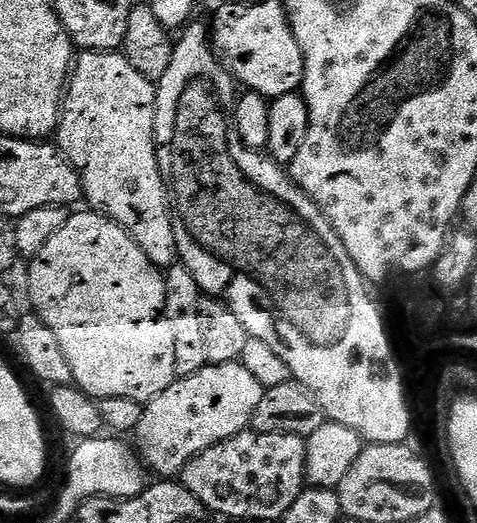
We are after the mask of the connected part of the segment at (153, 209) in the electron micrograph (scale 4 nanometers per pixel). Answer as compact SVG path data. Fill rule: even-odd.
M111 51L108 53L92 53L83 52L81 56L75 60L72 66L72 72L68 78L68 84L64 90L62 98L62 116L58 119L58 132L56 134L57 148L62 150L70 165L78 172L78 177L82 181L82 196L85 204L93 212L103 213L105 217L109 217L120 226L125 233L136 242L144 251L144 255L148 255L148 259L159 269L165 271L179 260L178 244L176 243L176 231L174 224L170 218L170 196L166 193L166 184L162 178L162 172L158 166L158 147L154 144L154 120L156 119L156 92L155 82L144 79L144 75L140 75L140 71L136 71L136 67L132 67L132 63L128 63L128 59L122 56L121 52Z

